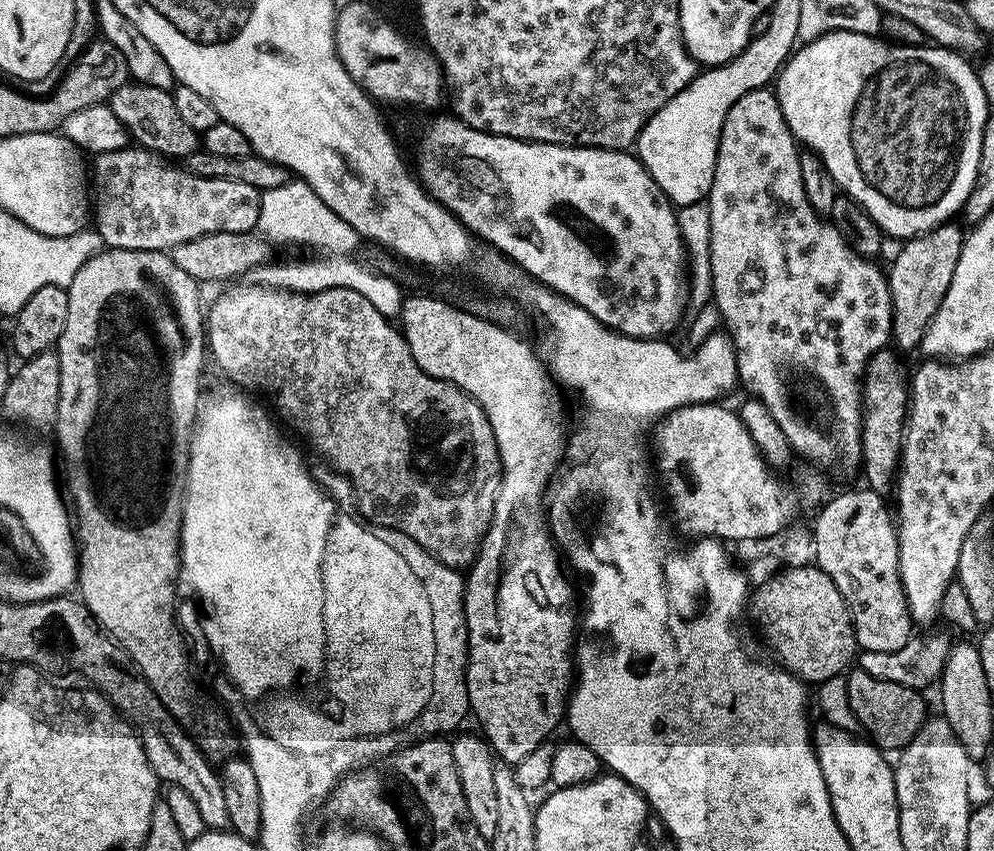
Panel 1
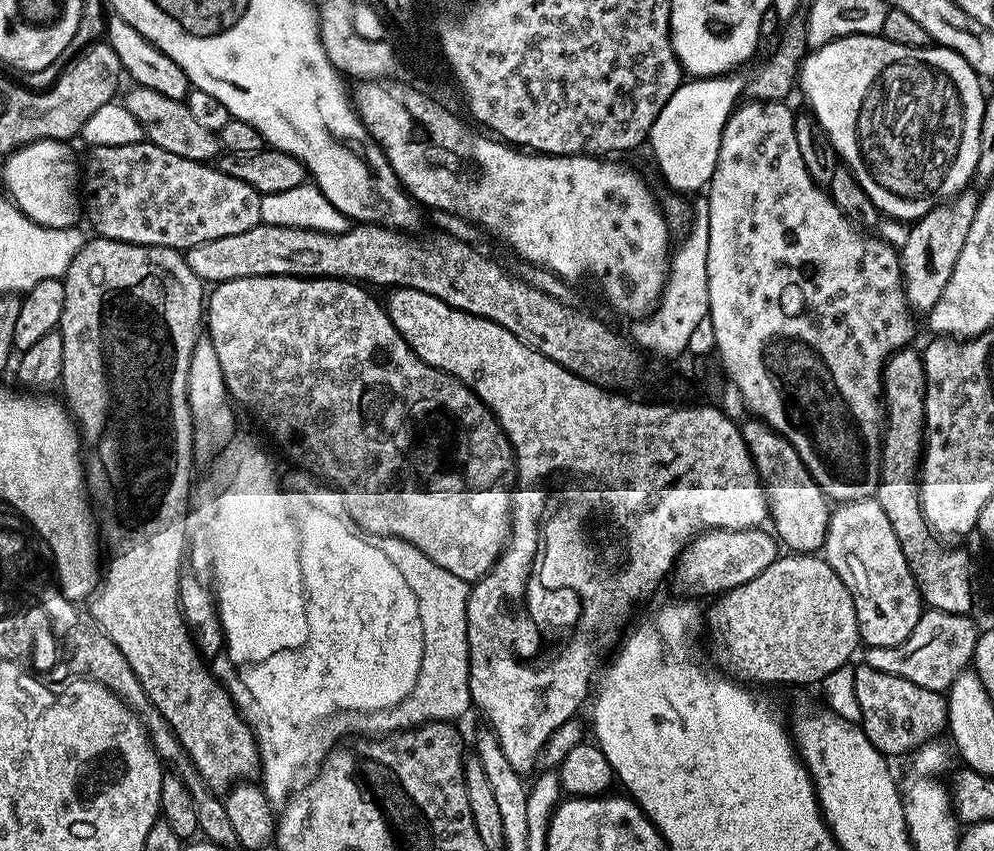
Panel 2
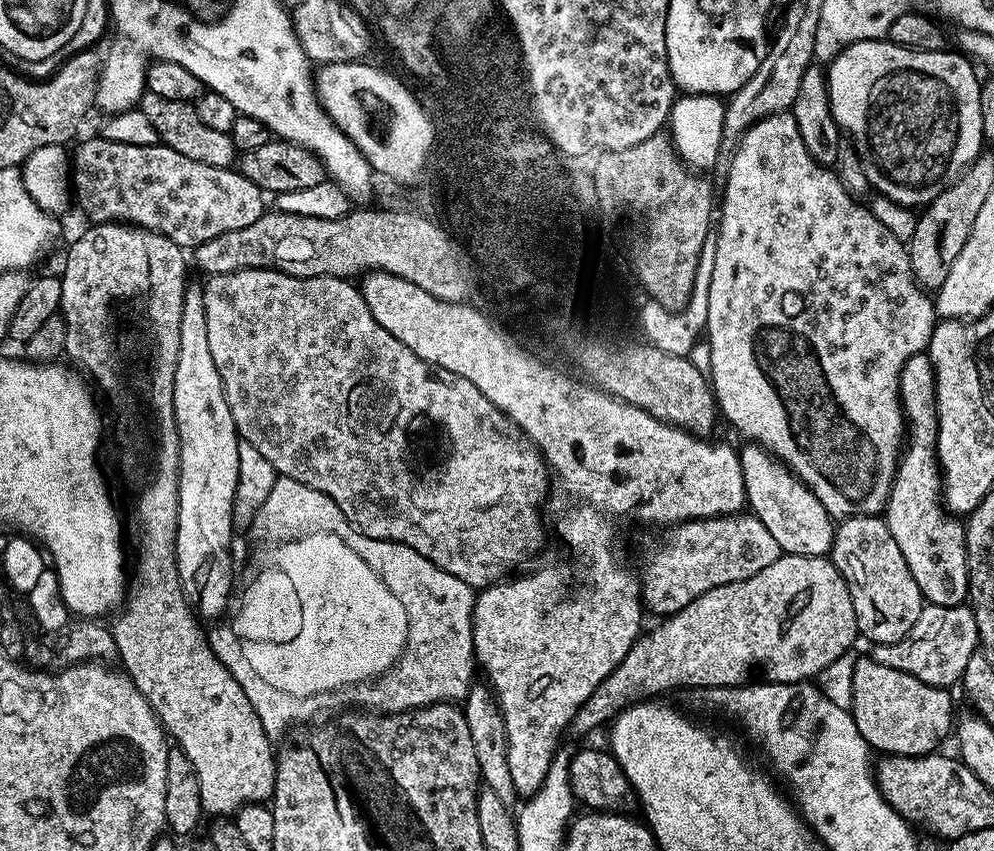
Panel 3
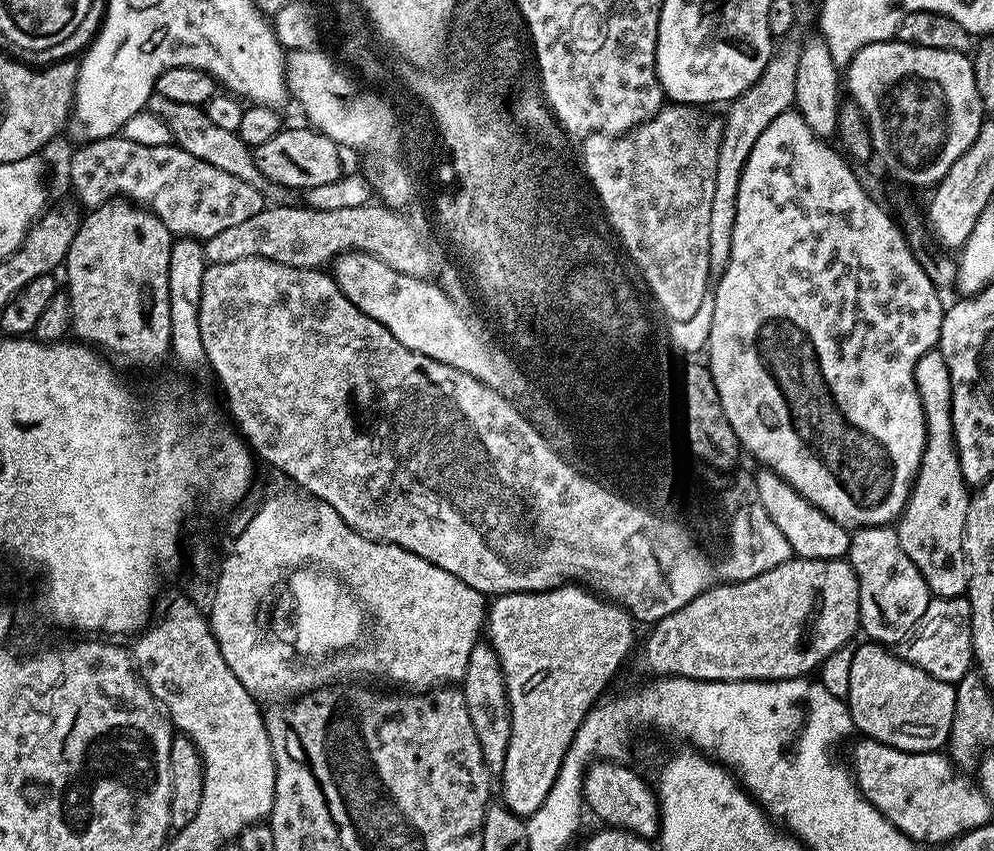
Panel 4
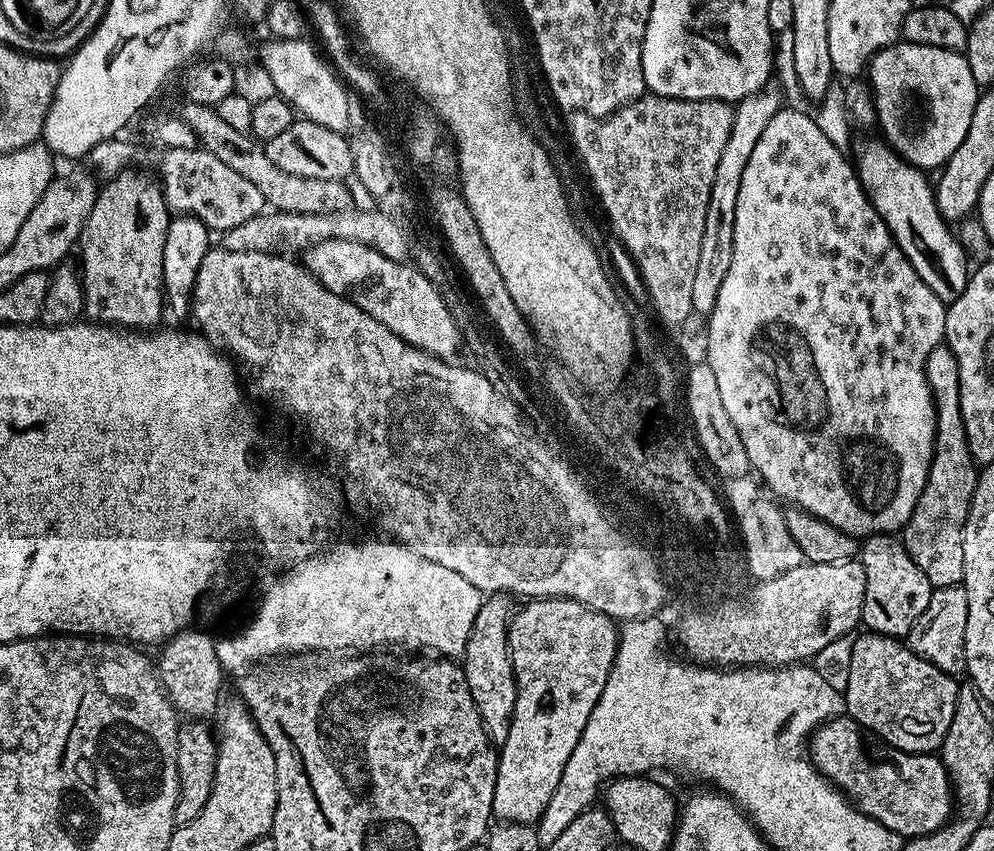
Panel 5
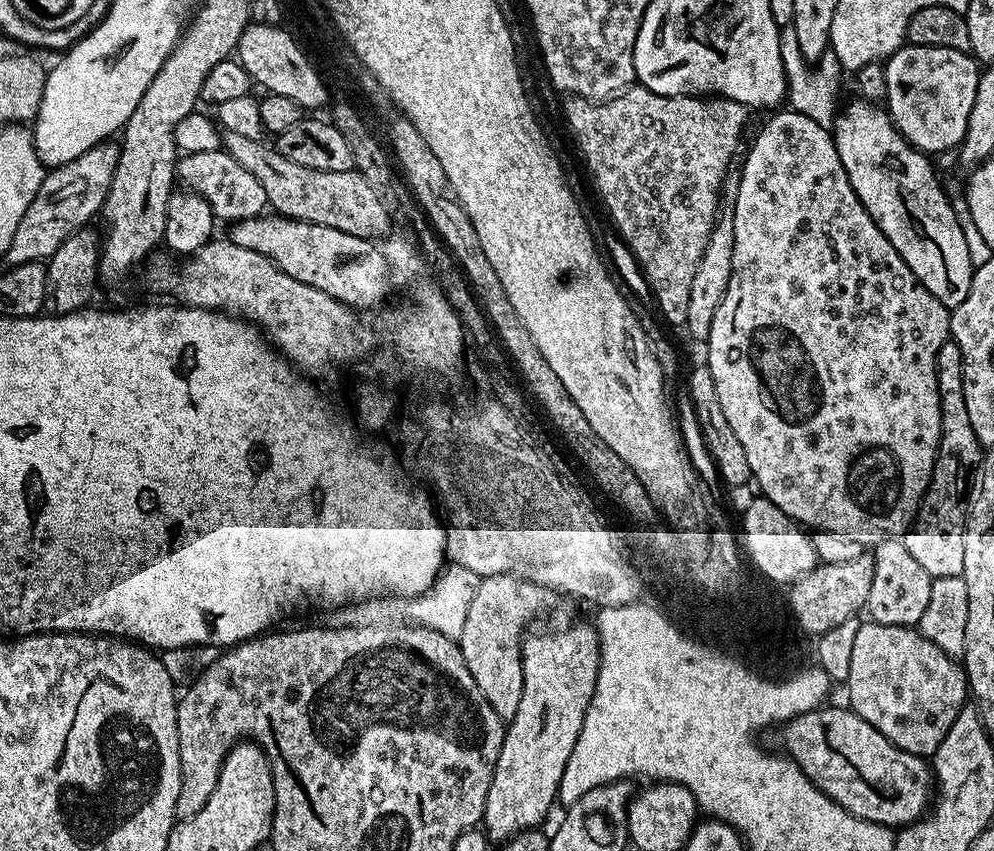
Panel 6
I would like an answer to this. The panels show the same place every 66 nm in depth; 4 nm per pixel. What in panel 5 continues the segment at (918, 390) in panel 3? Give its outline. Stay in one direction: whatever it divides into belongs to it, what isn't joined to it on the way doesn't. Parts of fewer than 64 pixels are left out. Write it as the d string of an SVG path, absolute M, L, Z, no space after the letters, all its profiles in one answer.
M941 342L926 358L926 378L936 401L936 446L926 486L916 503L914 514L902 529L902 543L910 558L926 574L933 588L945 588L964 582L964 523L976 489L978 468L968 449L966 426L960 409L958 358L947 343Z

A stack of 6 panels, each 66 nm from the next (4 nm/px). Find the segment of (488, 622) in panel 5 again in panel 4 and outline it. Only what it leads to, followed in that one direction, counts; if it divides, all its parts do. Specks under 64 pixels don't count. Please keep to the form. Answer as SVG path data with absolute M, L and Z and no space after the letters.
M478 642L474 650L470 650L462 691L466 698L466 710L470 710L470 722L474 722L474 734L478 734L478 746L482 746L482 754L486 758L486 766L493 774L503 773L506 750L510 750L512 705L508 703L504 675L491 644Z

